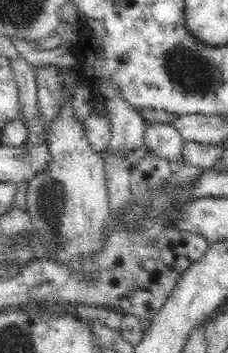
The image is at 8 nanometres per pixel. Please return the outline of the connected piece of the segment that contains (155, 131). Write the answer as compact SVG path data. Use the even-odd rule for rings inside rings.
M146 123L143 144L146 151L151 151L166 161L183 162L184 140L171 123Z

